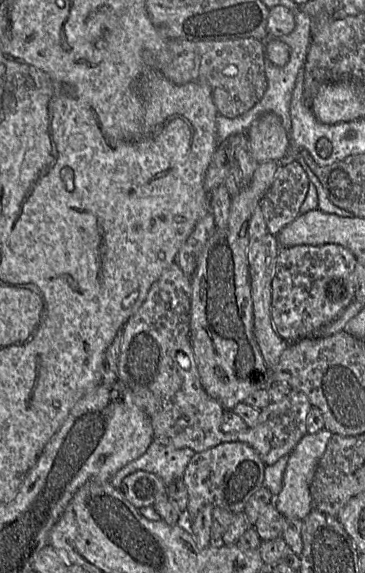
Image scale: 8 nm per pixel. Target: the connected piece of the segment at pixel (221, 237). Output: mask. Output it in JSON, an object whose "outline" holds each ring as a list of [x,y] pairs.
{"outline":[[[278,162],[259,163],[251,182],[232,198],[228,225],[216,228],[198,259],[191,278],[190,340],[200,381],[225,411],[253,392],[268,387],[269,369],[254,333],[249,270],[249,222],[278,170]]]}

